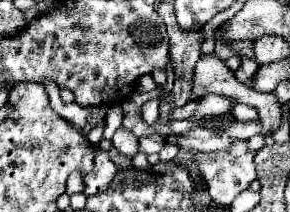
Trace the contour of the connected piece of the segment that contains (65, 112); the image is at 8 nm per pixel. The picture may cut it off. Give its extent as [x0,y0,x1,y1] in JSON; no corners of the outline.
[46,81,106,131]

